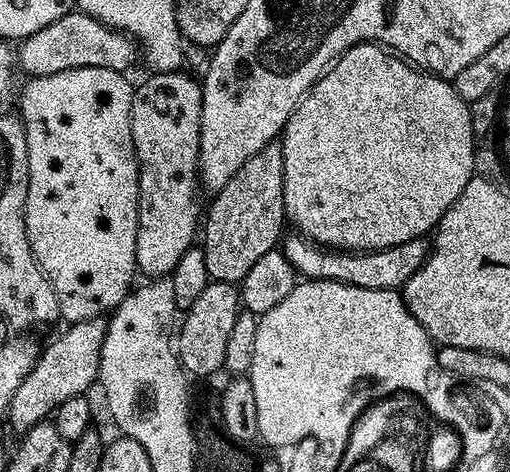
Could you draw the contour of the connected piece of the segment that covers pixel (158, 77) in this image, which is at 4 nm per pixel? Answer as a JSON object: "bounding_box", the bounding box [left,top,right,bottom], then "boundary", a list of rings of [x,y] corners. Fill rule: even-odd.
{"bounding_box":[131,72,203,279],"boundary":[[[186,72],[155,73],[143,86],[134,90],[135,98],[131,104],[131,134],[133,135],[133,147],[135,148],[135,162],[139,165],[139,214],[137,215],[137,239],[135,240],[135,263],[140,274],[148,273],[151,279],[163,279],[171,272],[171,268],[185,255],[185,251],[192,248],[197,230],[201,225],[201,205],[199,209],[199,193],[201,182],[199,180],[199,124],[201,123],[201,107],[203,106],[203,91],[200,82],[194,76]]]}

